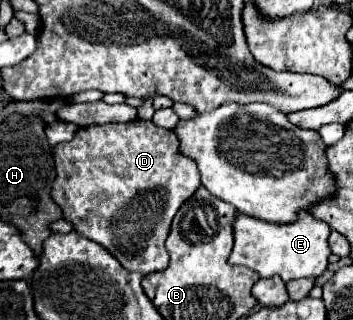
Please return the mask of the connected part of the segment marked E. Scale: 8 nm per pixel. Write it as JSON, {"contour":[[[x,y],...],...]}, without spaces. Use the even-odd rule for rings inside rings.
{"contour":[[[300,211],[294,223],[268,223],[244,213],[236,213],[234,223],[234,249],[230,255],[232,265],[244,265],[260,273],[260,277],[280,275],[284,283],[302,277],[320,277],[328,265],[328,235],[330,227],[314,219],[308,211]]]}

